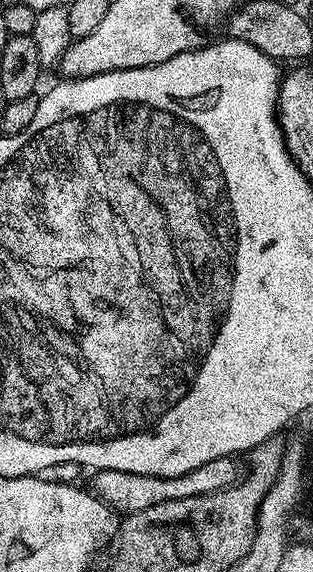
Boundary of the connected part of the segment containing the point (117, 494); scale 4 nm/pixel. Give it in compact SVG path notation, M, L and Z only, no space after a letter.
M222 457L202 464L185 475L137 475L133 471L113 471L100 469L94 474L90 488L95 496L115 510L119 515L145 511L145 507L157 507L157 503L173 503L177 499L205 495L234 485L241 477L238 460L235 457Z

